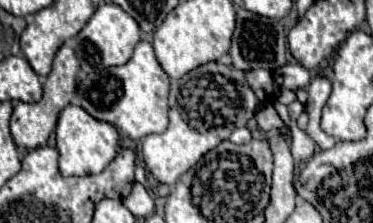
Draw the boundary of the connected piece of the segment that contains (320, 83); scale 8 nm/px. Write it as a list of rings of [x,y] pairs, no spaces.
[[[314,77],[314,81],[308,85],[308,101],[306,101],[308,127],[306,127],[306,133],[314,139],[314,143],[320,149],[330,149],[336,143],[332,137],[328,137],[320,129],[320,111],[322,111],[322,105],[328,101],[330,91],[332,91],[332,85],[324,77]]]

